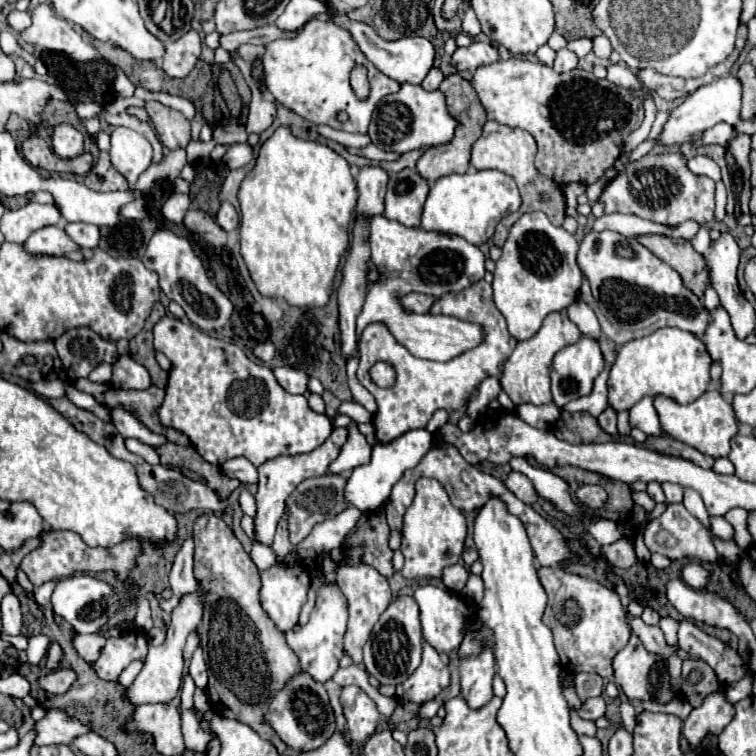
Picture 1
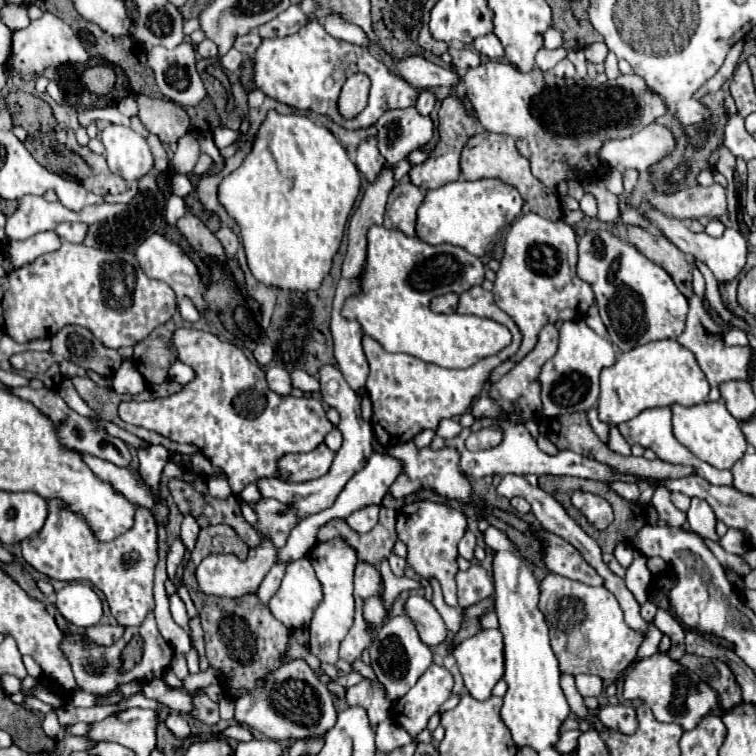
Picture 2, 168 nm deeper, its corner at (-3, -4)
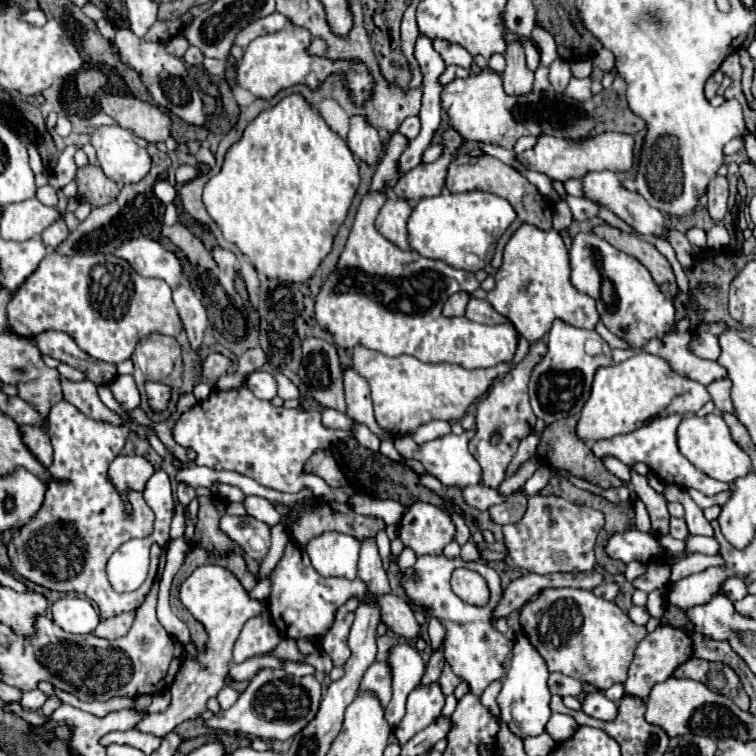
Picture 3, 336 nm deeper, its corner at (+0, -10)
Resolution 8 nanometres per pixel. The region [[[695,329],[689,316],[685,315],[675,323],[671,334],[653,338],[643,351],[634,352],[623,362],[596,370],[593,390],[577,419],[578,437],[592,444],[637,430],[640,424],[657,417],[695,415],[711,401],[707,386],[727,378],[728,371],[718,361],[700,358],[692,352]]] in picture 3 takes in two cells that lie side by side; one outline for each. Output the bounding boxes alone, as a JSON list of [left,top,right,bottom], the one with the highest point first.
[[643,315,728,387],[576,351,711,444]]

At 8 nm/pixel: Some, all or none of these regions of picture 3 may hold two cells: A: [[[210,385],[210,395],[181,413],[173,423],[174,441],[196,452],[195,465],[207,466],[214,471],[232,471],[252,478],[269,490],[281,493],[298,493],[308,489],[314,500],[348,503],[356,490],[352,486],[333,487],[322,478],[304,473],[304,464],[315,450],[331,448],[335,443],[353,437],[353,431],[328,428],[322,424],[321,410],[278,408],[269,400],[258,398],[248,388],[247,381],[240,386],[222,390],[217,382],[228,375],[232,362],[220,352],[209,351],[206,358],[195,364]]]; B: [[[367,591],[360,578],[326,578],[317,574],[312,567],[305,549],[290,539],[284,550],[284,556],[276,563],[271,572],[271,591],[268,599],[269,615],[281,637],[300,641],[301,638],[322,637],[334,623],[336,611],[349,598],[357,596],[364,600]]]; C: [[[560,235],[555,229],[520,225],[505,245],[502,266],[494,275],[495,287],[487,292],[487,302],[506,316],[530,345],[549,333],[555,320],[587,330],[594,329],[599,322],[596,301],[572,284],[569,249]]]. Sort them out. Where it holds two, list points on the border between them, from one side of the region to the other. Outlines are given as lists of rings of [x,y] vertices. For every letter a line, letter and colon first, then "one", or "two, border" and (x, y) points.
A: one
B: one
C: one

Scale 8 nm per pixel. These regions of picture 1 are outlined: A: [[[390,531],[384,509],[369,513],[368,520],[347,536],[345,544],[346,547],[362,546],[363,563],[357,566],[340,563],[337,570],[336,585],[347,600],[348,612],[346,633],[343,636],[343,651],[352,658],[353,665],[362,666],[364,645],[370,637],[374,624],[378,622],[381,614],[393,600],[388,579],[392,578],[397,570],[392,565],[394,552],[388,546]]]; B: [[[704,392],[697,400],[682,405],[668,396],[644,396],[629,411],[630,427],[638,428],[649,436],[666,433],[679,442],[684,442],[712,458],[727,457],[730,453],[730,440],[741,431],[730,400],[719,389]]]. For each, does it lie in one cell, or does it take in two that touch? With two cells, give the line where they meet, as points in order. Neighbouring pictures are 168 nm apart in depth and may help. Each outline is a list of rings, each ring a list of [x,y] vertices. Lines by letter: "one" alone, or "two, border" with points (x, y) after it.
A: two, border (363, 563), (366, 562), (371, 565), (387, 579)
B: two, border (653, 397), (652, 405), (663, 432)

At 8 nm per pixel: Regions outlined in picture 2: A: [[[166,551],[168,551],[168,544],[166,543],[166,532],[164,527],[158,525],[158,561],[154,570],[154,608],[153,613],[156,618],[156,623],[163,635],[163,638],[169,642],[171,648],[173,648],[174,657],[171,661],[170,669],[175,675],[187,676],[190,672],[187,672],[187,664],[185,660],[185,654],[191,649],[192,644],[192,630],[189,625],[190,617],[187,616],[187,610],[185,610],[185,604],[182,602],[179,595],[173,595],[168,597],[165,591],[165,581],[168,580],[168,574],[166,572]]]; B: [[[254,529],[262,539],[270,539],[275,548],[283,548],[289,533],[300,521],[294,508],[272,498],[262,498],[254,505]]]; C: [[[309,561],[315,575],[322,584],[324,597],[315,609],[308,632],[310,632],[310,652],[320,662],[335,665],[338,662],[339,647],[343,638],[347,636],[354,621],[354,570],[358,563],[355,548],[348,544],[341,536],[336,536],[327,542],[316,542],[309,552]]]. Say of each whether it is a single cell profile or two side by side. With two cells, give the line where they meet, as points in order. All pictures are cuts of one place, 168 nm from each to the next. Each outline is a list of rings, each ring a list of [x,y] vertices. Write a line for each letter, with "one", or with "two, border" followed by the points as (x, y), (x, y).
A: two, border (168, 597), (171, 617), (190, 636)
B: one
C: one

